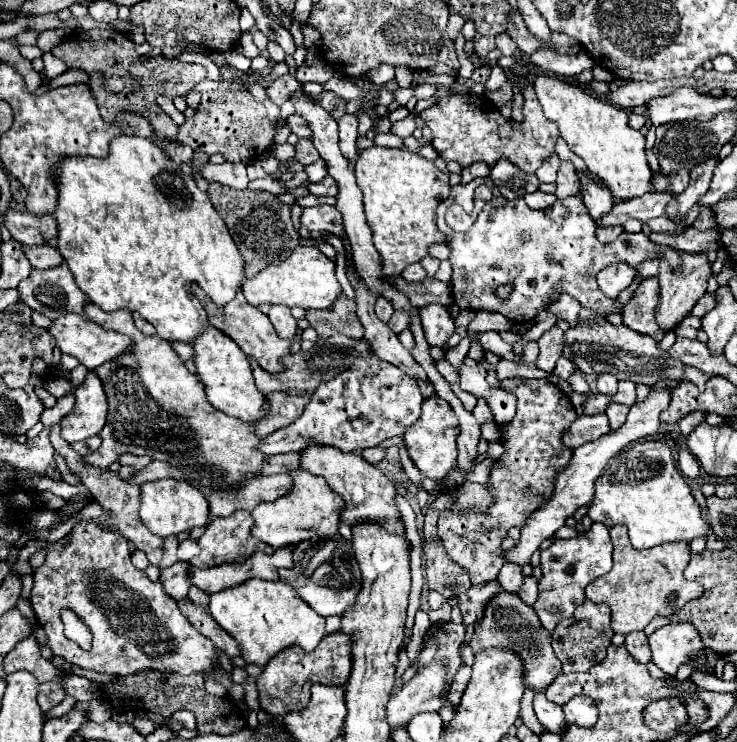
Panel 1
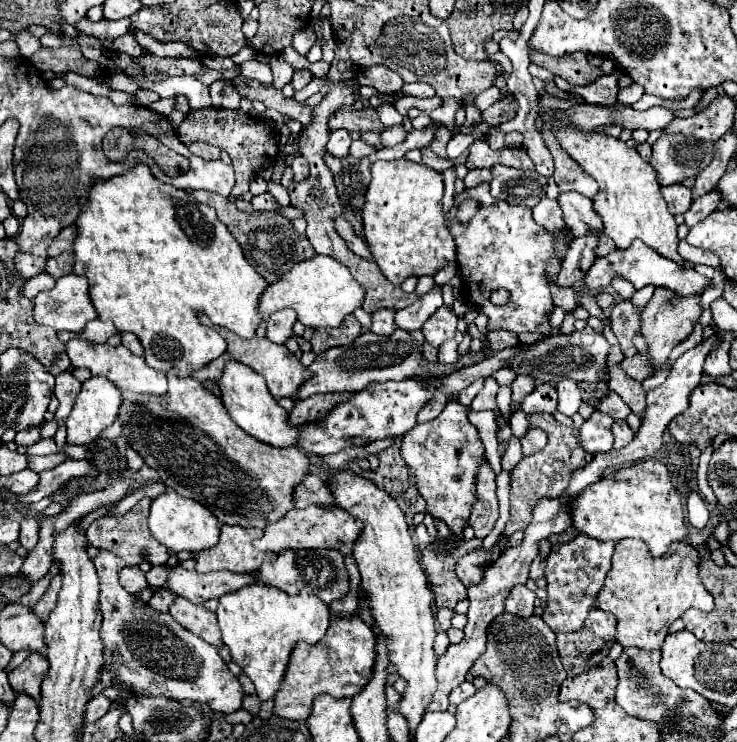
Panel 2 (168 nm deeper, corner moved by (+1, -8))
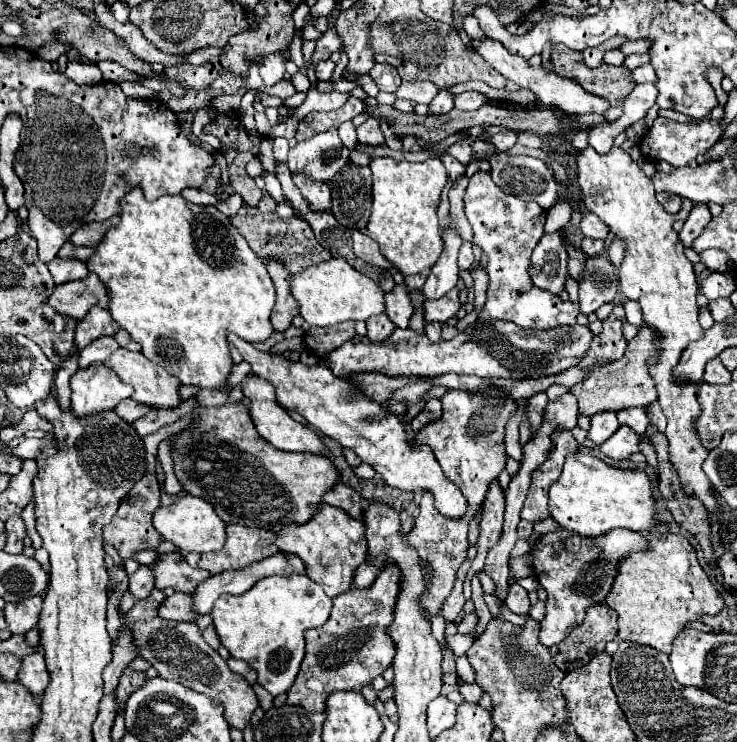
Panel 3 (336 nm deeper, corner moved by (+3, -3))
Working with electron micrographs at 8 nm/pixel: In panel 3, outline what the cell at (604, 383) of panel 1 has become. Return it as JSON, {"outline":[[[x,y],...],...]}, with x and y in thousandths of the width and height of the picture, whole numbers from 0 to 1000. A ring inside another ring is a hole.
{"outline":[[[851,549],[845,554],[837,554],[837,565],[843,573],[853,573],[867,586],[878,578],[878,559],[872,549]]]}

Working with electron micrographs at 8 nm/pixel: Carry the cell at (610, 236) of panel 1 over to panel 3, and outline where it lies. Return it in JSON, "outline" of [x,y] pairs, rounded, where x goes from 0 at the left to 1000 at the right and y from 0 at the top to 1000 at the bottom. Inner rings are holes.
{"outline":[[[791,322],[788,325],[788,336],[791,336],[791,341],[796,341],[799,346],[807,346],[807,344],[815,344],[818,338],[821,338],[821,325],[818,322]]]}

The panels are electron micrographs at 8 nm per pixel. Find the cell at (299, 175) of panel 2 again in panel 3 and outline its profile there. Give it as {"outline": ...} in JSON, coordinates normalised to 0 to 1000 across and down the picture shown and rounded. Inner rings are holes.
{"outline":[[[398,233],[398,247],[408,255],[411,265],[422,274],[425,282],[449,279],[449,260],[444,247],[430,247],[427,241],[419,241],[417,236],[408,236],[408,233]]]}

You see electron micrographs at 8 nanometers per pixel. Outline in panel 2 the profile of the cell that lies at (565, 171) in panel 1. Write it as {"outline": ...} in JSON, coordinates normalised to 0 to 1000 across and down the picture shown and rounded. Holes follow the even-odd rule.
{"outline":[[[769,259],[769,261],[758,261],[756,272],[764,280],[764,291],[769,296],[769,305],[775,307],[775,315],[780,321],[818,310],[818,299],[807,288],[799,267],[780,261],[780,259]]]}

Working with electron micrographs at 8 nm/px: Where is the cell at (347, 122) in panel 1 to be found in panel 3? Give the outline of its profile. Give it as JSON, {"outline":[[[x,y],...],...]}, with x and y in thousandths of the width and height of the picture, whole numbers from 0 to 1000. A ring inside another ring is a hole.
{"outline":[[[457,174],[438,177],[392,204],[395,233],[411,230],[427,244],[446,244],[474,217],[474,201],[463,193]]]}

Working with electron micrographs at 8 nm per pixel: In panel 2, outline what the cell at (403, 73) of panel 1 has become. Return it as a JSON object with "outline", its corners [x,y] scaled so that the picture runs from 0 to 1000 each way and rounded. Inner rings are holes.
{"outline":[[[503,89],[487,97],[484,111],[490,116],[503,116],[509,119],[514,127],[536,127],[544,121],[547,108],[541,105],[541,100],[531,97],[525,89]]]}

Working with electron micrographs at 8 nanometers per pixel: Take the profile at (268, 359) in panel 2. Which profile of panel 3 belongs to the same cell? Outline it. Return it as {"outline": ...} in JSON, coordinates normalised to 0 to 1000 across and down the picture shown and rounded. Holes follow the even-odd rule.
{"outline":[[[316,449],[308,451],[308,460],[324,470],[330,484],[343,495],[346,505],[354,505],[373,522],[376,543],[384,551],[403,554],[433,584],[457,594],[463,602],[479,605],[493,619],[493,624],[501,624],[520,643],[520,648],[525,654],[547,659],[547,662],[563,662],[563,659],[585,662],[590,670],[593,686],[612,699],[620,699],[634,689],[631,670],[601,640],[585,605],[577,600],[574,602],[552,600],[550,575],[544,573],[544,567],[536,557],[528,557],[528,554],[522,554],[520,546],[495,538],[487,527],[479,524],[479,519],[471,511],[455,508],[449,503],[449,497],[441,492],[419,495],[419,492],[411,492],[408,487],[400,489],[387,478],[370,478],[370,476],[351,473],[341,462],[324,457]],[[509,557],[520,557],[522,562],[512,570],[495,570],[495,565]]]}

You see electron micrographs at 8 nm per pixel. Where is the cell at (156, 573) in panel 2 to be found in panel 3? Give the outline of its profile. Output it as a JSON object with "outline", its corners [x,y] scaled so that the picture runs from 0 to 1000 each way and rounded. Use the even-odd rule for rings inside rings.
{"outline":[[[191,761],[178,778],[175,778],[175,796],[186,807],[197,807],[210,794],[210,775],[202,761]]]}

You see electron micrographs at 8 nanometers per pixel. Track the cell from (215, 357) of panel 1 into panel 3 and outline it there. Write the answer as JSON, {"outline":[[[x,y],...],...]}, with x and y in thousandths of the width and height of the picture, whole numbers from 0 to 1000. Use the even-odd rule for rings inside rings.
{"outline":[[[335,505],[330,513],[327,513],[327,527],[330,527],[330,535],[341,540],[338,546],[338,559],[346,570],[346,578],[357,586],[360,594],[365,594],[370,602],[376,605],[384,605],[384,608],[403,608],[403,611],[436,611],[441,613],[441,602],[433,592],[433,586],[427,581],[422,581],[419,575],[398,567],[389,554],[376,543],[373,538],[373,527],[370,522],[365,519],[365,513],[349,508],[349,505]]]}

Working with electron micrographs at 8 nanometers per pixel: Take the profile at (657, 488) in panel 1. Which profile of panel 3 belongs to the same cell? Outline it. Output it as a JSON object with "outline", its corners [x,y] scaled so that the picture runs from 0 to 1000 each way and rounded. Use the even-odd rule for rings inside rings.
{"outline":[[[794,611],[772,613],[767,619],[767,629],[764,629],[761,643],[745,659],[745,689],[748,689],[748,697],[764,713],[786,718],[791,724],[821,721],[821,716],[829,716],[834,710],[878,718],[878,716],[886,716],[891,708],[891,673],[886,667],[883,643],[872,632],[829,629],[821,621],[810,619],[807,613],[794,613]]]}

